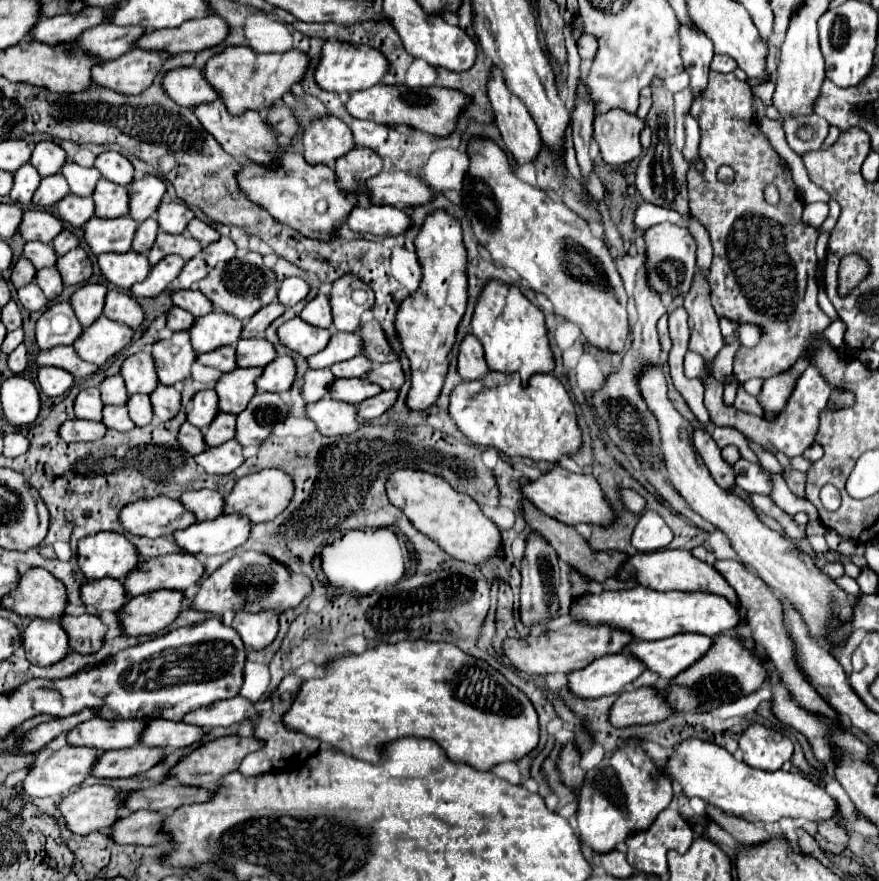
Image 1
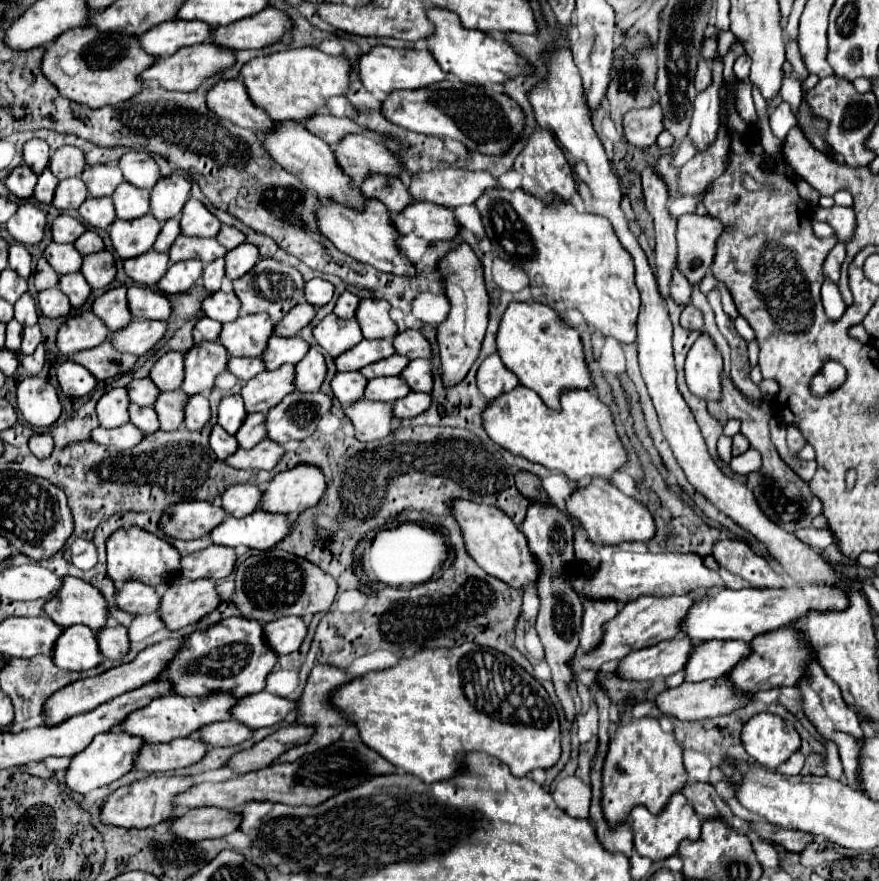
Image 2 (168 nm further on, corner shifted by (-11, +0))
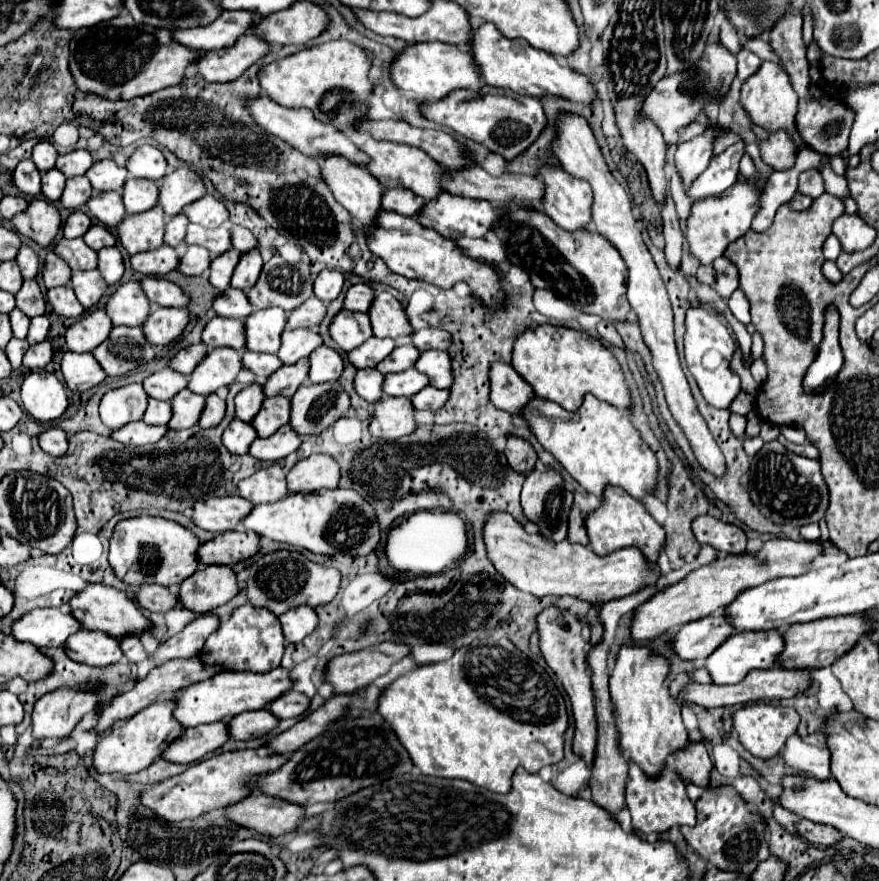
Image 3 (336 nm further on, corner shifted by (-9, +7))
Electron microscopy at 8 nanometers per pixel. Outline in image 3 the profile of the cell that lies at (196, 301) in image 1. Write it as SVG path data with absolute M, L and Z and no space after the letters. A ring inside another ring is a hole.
M229 287L217 295L217 299L213 301L213 309L219 317L231 317L231 319L245 319L247 313L253 311L245 293L241 289L233 289L233 287Z

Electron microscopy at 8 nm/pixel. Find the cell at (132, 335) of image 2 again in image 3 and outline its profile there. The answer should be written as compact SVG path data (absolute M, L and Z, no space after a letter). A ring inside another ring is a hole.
M159 307L149 313L147 321L143 323L143 335L151 345L167 345L181 335L189 321L187 309L173 309L173 307Z

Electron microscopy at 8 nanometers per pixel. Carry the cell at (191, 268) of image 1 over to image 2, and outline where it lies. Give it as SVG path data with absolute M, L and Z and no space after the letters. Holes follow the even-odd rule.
M213 260L211 264L205 264L203 270L203 284L209 292L217 292L221 288L221 282L225 278L225 260Z

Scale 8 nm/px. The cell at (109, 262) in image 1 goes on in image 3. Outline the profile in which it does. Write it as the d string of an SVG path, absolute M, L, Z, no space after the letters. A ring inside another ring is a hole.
M161 245L157 249L133 255L131 267L137 273L143 273L147 277L163 277L177 267L177 261L179 261L179 257L177 257L175 249L169 245Z

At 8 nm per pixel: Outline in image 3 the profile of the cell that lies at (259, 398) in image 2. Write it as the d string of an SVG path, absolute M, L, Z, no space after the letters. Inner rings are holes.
M301 359L295 365L283 365L263 383L263 395L265 397L275 397L275 395L291 397L301 387L301 383L307 381L307 373L309 373L307 359Z

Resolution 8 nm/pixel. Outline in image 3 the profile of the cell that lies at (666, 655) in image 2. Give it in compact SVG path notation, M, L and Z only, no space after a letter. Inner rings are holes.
M709 615L685 623L671 639L671 651L683 661L703 661L729 633L733 633L733 629L725 625L725 617Z

